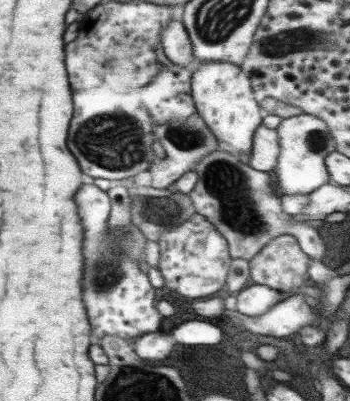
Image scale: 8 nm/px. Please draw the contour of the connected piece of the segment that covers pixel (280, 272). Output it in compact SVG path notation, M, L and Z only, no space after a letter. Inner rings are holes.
M280 235L250 259L250 277L253 283L267 284L267 287L277 291L295 291L309 279L309 264L310 257L299 247L296 238L293 235Z

